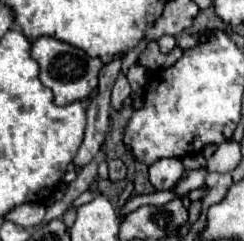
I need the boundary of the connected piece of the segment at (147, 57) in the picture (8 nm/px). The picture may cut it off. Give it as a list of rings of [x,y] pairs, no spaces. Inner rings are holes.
[[[151,40],[151,42],[147,42],[147,46],[141,52],[141,56],[139,56],[137,62],[141,66],[145,66],[145,68],[155,68],[157,70],[157,68],[163,68],[163,66],[165,68],[173,66],[181,56],[183,56],[183,50],[179,46],[175,46],[175,50],[169,52],[169,54],[161,54],[157,40]]]

